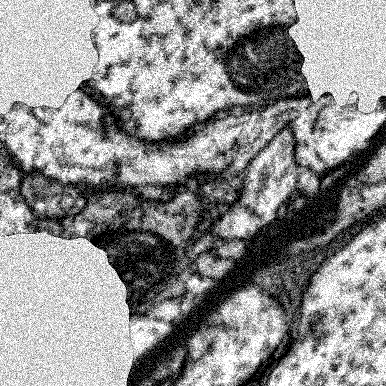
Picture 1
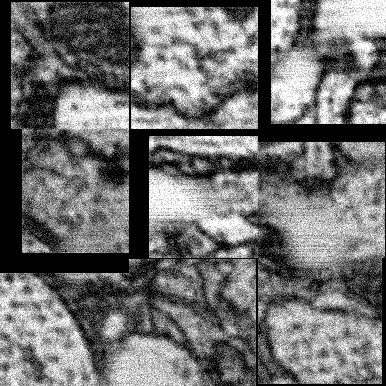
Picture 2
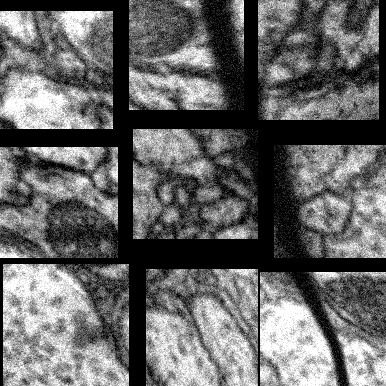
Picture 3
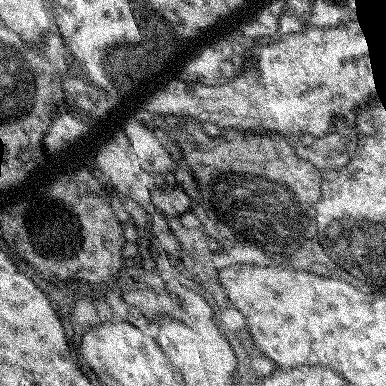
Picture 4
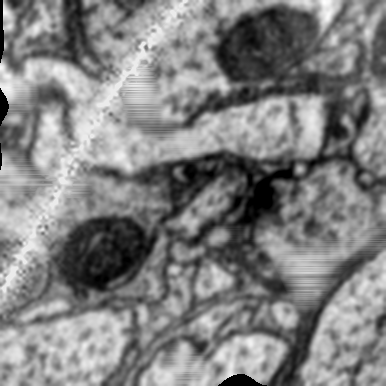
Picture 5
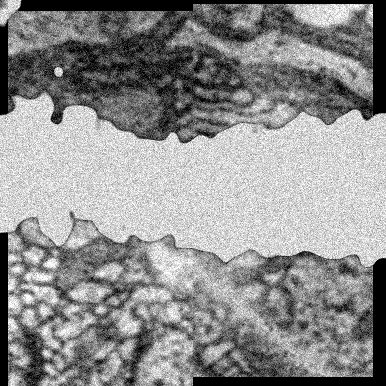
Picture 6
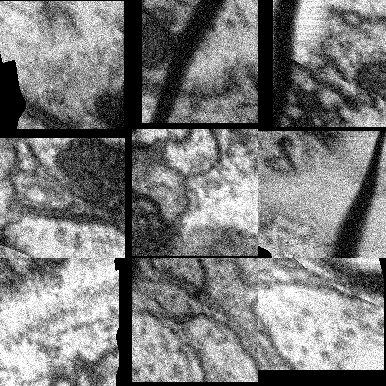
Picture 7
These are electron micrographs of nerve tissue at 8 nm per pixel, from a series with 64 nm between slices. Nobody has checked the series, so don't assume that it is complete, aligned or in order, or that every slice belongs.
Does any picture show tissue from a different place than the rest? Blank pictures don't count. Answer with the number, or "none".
6

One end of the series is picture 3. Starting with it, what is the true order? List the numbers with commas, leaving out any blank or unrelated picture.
3, 1, 4, 7, 5, 2

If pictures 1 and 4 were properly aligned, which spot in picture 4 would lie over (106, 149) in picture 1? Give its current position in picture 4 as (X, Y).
(267, 98)

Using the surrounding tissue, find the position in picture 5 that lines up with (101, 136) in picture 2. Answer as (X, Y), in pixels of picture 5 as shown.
(280, 154)

